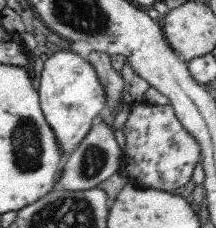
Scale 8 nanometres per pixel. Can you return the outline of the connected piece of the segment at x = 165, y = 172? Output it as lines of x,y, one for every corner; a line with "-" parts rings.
169,103
133,104
122,133
125,136
125,149
120,170
127,177
128,183
172,193
190,180
191,171
200,159
199,148
194,137
177,121

